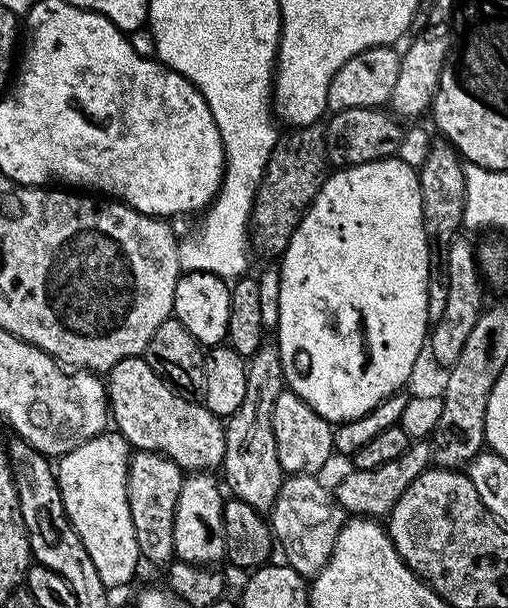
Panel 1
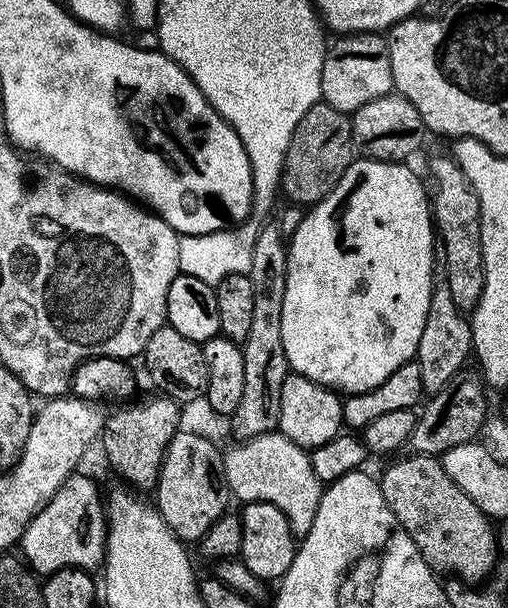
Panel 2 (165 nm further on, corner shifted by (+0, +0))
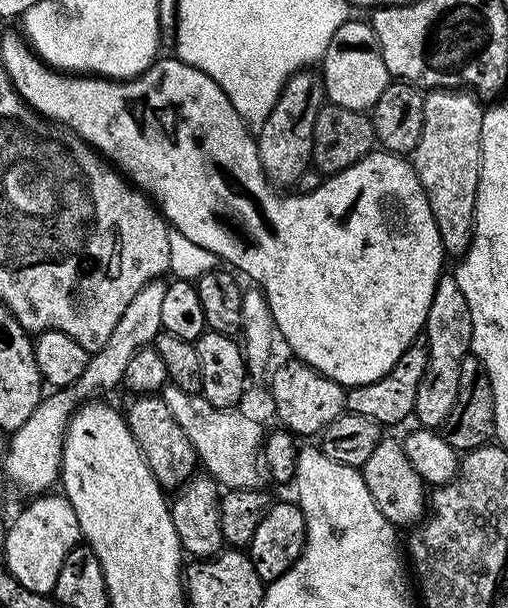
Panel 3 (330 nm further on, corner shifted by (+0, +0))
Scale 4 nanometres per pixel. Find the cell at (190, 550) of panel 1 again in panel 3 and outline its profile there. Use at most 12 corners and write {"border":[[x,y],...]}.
{"border":[[160,394],[122,415],[161,488],[198,472],[194,446]]}

